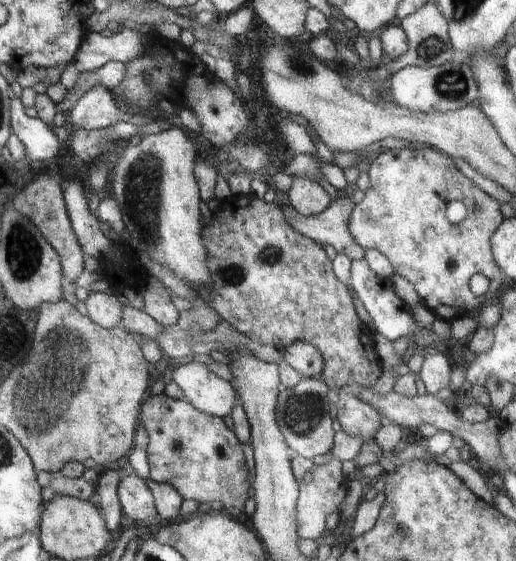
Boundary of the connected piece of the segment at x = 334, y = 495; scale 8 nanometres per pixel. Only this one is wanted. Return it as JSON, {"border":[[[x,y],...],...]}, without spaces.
{"border":[[[295,455],[293,459],[294,473],[300,485],[298,499],[298,534],[304,539],[316,539],[326,529],[326,519],[330,514],[338,514],[340,503],[348,491],[348,479],[342,475],[342,465],[338,459],[330,459],[321,467],[316,467],[310,458]]]}

